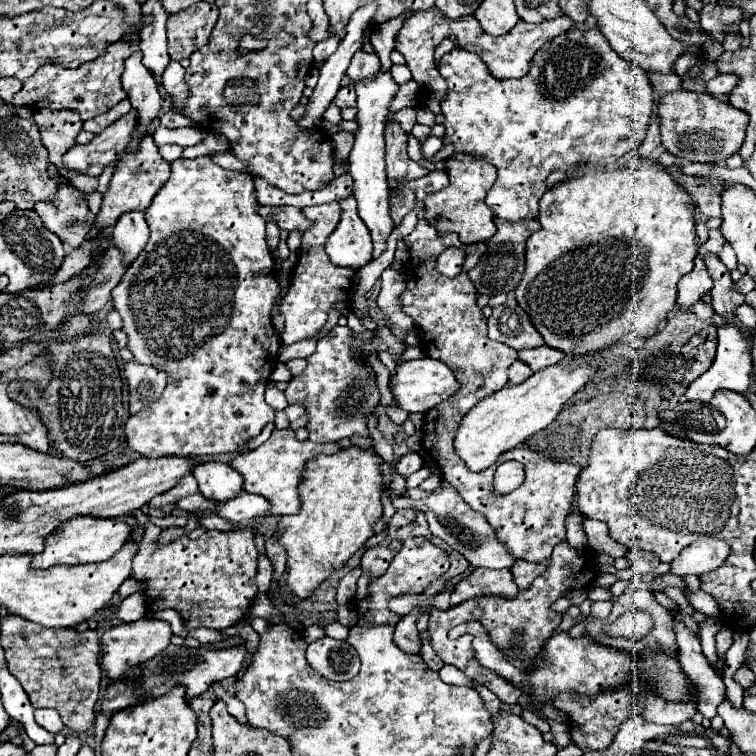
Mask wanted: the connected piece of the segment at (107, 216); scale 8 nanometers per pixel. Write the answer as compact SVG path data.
M147 133L145 137L141 137L139 147L135 151L123 153L121 159L117 161L111 183L109 183L109 189L103 195L101 211L95 219L95 227L97 229L107 229L107 227L115 225L115 219L119 219L119 215L123 215L123 211L147 209L151 205L153 197L157 195L157 191L167 183L169 177L171 177L171 165L161 157L157 143L153 141L151 133Z

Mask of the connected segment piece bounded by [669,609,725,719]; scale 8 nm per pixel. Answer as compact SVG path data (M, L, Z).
M669 609L669 611L673 615L673 629L675 629L677 645L679 645L677 659L683 667L683 671L687 671L689 679L693 679L693 683L697 683L701 689L701 699L699 699L697 709L703 713L703 717L713 719L717 715L717 707L725 695L723 679L713 671L713 667L705 659L697 635L691 629L687 629L685 623L677 617L679 611L677 609Z

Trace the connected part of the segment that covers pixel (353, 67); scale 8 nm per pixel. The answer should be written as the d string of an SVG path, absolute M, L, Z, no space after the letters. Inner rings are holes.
M355 51L351 65L347 69L347 75L351 79L367 79L367 75L375 75L379 71L381 63L375 51Z

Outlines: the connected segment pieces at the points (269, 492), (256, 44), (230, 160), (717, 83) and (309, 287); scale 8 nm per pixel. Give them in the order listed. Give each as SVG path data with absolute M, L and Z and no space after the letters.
M275 429L261 447L257 447L253 451L243 451L237 459L233 459L233 469L237 469L243 475L245 491L259 493L271 501L269 515L295 515L301 509L299 483L301 483L301 475L305 471L303 467L307 465L307 461L311 461L319 453L335 453L337 449L341 449L341 447L335 441L323 443L323 445L313 443L309 439L297 441L293 431Z
M243 35L241 45L239 45L239 51L243 53L243 51L251 51L251 49L263 49L263 47L265 47L265 43L263 43L263 41L255 39L253 35Z
M230 151L224 153L212 153L210 156L216 164L224 169L246 172L245 163L243 163L243 161L239 161L239 159L237 159Z
M717 75L715 79L707 81L707 83L705 83L705 87L707 87L707 93L709 93L709 95L721 97L721 95L731 93L731 89L735 87L735 83L737 83L735 75Z
M337 201L333 203L325 203L325 205L313 205L313 207L303 207L303 213L315 221L313 231L307 231L303 235L303 243L301 243L301 253L299 253L299 261L293 269L293 277L291 277L291 285L289 285L289 293L283 297L281 301L281 315L285 317L285 329L281 333L281 341L285 345L297 343L301 339L309 339L315 337L321 327L327 321L327 311L329 307L333 307L337 303L337 307L341 309L343 315L347 315L351 311L351 307L343 307L339 305L351 291L351 287L355 285L355 271L347 269L347 267L339 267L333 265L325 253L325 241L327 237L335 231L335 227L339 223L341 217L341 207Z

